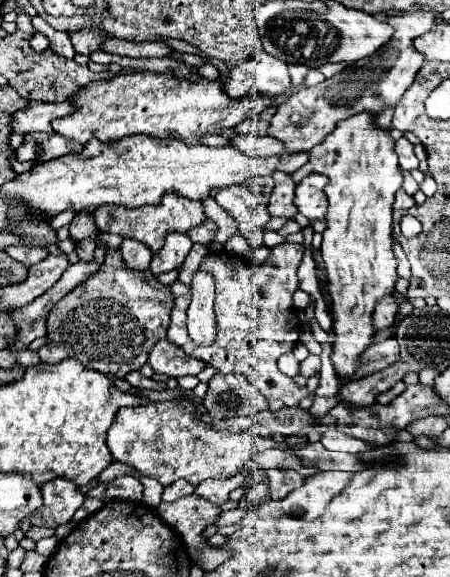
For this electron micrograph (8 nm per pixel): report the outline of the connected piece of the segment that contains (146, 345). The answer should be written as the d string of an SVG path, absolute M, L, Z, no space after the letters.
M108 250L102 268L64 296L46 318L48 342L38 348L42 362L56 364L68 358L110 378L124 378L148 362L154 344L166 338L174 296L150 270L124 266L120 250Z

